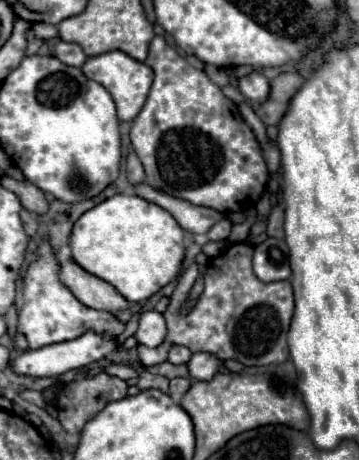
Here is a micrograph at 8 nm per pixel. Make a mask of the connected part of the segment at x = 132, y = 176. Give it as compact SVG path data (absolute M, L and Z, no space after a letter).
M134 151L128 155L128 161L126 161L126 175L128 175L130 185L140 185L140 183L144 181L144 167L142 167L140 159L134 155Z

